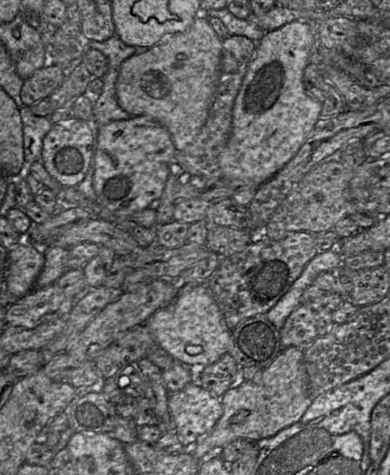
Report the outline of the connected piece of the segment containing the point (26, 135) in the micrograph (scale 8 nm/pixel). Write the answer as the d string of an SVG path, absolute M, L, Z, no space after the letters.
M25 105L19 109L19 112L23 129L24 165L18 176L26 178L30 174L30 165L41 159L43 139L53 123L49 117L34 115Z

